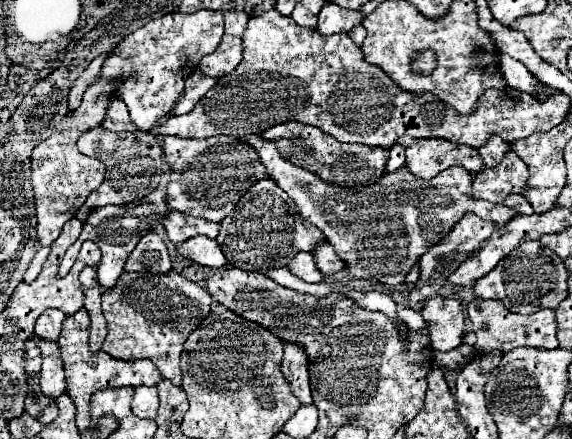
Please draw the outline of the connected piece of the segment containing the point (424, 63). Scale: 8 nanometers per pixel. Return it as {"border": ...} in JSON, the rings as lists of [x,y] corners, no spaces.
{"border":[[[424,51],[422,55],[418,55],[416,65],[414,65],[414,69],[416,69],[416,71],[422,71],[422,73],[432,71],[434,67],[436,67],[436,63],[434,63],[434,53],[432,53],[432,51]]]}

